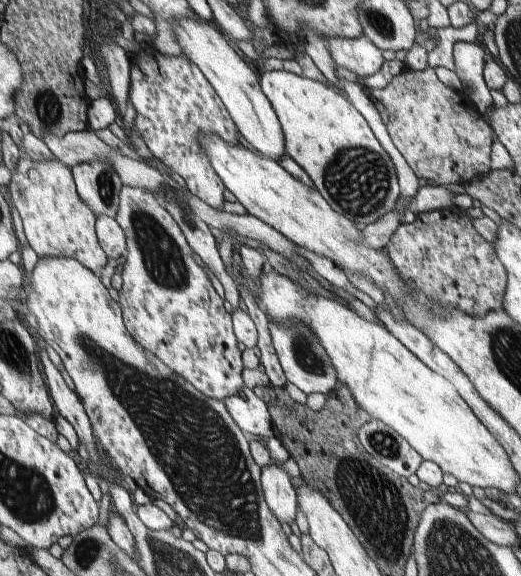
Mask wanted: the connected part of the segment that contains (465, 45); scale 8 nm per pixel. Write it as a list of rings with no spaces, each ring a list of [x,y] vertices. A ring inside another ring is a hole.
[[[458,42],[453,49],[455,74],[463,83],[463,91],[483,113],[493,105],[490,90],[484,81],[485,51],[473,42]]]

